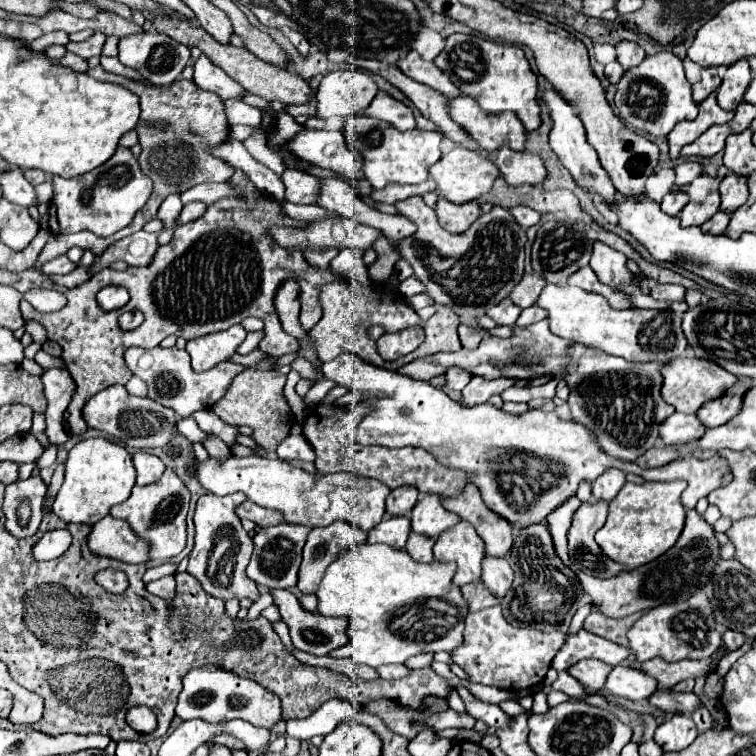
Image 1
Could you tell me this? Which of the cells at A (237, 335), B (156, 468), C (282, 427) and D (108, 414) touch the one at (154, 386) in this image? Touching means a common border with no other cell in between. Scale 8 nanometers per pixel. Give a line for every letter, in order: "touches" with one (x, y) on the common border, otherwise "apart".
A: touches (201, 371)
B: apart
C: touches (228, 386)
D: touches (163, 405)

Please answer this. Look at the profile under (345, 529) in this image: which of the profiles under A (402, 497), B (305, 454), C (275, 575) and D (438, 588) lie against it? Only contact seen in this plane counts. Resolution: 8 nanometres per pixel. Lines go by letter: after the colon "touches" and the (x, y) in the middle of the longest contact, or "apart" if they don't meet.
A: apart
B: apart
C: touches (301, 560)
D: touches (334, 561)

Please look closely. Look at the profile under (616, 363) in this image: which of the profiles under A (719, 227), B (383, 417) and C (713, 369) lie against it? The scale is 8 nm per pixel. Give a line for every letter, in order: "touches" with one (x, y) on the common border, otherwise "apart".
A: apart
B: touches (598, 442)
C: touches (660, 389)

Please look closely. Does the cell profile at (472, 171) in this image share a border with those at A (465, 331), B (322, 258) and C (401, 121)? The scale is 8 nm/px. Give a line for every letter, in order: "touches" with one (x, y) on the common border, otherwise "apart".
A: apart
B: apart
C: apart

